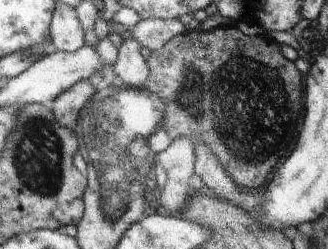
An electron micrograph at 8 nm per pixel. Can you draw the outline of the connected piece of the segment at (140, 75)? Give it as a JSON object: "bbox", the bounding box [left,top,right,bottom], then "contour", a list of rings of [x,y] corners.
{"bbox":[108,20,149,89],"contour":[[[114,20],[108,22],[109,32],[115,32],[121,35],[123,38],[123,43],[119,47],[119,57],[114,63],[115,75],[117,75],[116,84],[122,88],[131,88],[131,89],[143,89],[146,87],[147,78],[149,75],[149,68],[147,60],[141,55],[141,45],[133,39],[133,35],[129,33],[129,28],[126,28],[119,23],[116,23]]]}

